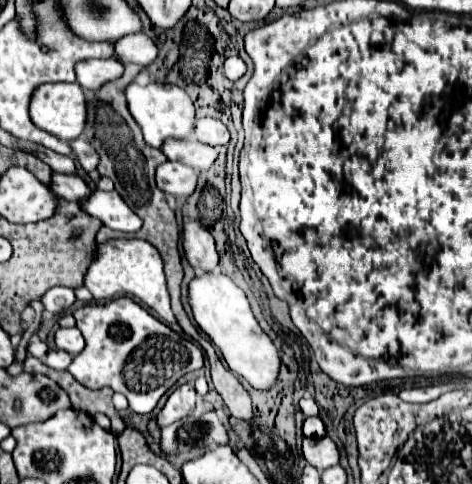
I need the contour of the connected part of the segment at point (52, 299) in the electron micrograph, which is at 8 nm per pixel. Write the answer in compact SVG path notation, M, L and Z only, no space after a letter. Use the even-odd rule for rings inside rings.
M51 288L43 294L41 302L43 302L45 310L49 310L53 314L61 314L75 302L75 294L71 288Z

